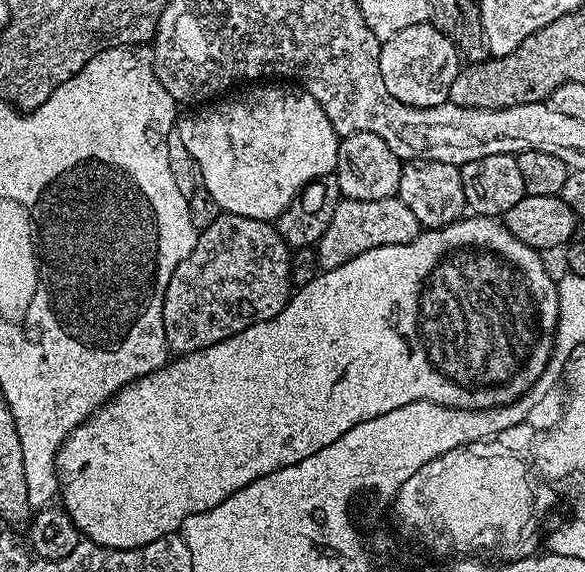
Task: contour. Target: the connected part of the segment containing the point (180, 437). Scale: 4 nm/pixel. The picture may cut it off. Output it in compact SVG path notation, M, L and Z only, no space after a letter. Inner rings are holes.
M470 215L468 219L462 218L456 220L442 228L422 230L417 237L406 244L379 246L375 250L367 250L363 254L359 254L355 258L351 258L347 262L335 266L335 270L327 270L326 272L318 271L317 276L311 282L300 285L300 287L294 291L293 295L289 297L287 306L283 306L283 310L279 310L279 314L275 314L273 320L255 322L255 326L247 326L247 330L243 330L239 334L235 334L231 338L219 342L215 346L207 346L198 352L187 352L170 359L165 367L133 381L132 384L129 384L125 388L119 389L106 404L102 404L89 419L82 422L82 424L75 429L73 434L62 442L61 448L57 452L59 500L64 507L65 513L73 519L75 526L81 532L84 539L94 540L99 546L107 546L108 548L138 548L139 546L147 546L147 542L155 542L164 536L172 536L180 533L183 522L187 518L191 518L191 514L203 514L207 510L219 506L219 502L231 498L231 494L243 490L243 486L255 482L255 478L263 478L263 474L271 474L280 468L295 466L295 462L303 462L303 458L311 458L311 454L319 454L319 450L323 450L323 446L331 446L331 442L343 438L343 434L345 434L347 430L359 426L359 422L367 422L372 416L391 414L391 410L399 410L399 406L407 406L413 400L426 400L432 404L442 404L448 408L471 408L476 410L479 408L500 408L503 404L510 404L513 400L521 399L521 397L533 387L533 383L540 378L544 368L547 366L549 354L555 342L557 323L559 322L557 280L555 276L549 273L549 268L545 265L545 260L546 257L531 246L527 246L527 242L519 242L519 238L512 236L500 219L491 216Z

